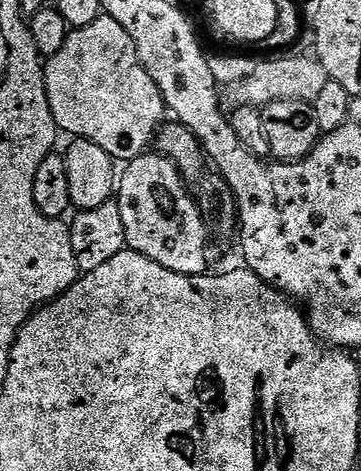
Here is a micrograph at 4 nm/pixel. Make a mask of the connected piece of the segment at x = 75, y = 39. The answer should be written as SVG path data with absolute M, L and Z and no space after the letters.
M101 17L85 29L68 30L65 45L46 60L43 80L47 82L49 109L60 132L68 131L75 139L88 139L101 145L116 161L130 161L152 146L157 132L165 122L165 104L153 77L145 73L145 65L137 57L137 45L117 21Z

